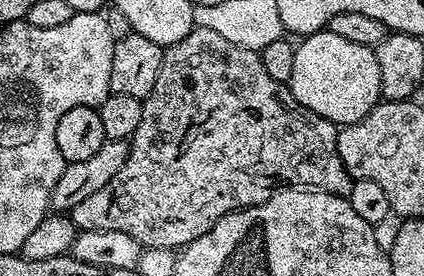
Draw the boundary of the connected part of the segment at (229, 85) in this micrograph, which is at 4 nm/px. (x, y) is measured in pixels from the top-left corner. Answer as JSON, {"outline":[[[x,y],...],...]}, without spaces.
{"outline":[[[194,27],[189,34],[185,34],[185,38],[181,38],[181,42],[169,44],[163,48],[161,70],[157,70],[157,82],[153,82],[153,90],[143,101],[141,122],[129,141],[131,149],[125,158],[125,166],[121,166],[121,170],[113,174],[113,179],[106,186],[101,186],[101,190],[89,194],[85,202],[77,202],[77,206],[71,208],[69,215],[80,232],[121,230],[122,233],[137,238],[137,242],[144,248],[179,250],[193,243],[197,238],[201,238],[201,234],[210,230],[225,214],[236,212],[239,208],[252,208],[254,204],[265,203],[271,197],[271,193],[280,186],[309,188],[316,192],[328,192],[334,196],[350,197],[353,181],[341,162],[341,156],[337,154],[338,137],[339,128],[333,122],[329,122],[329,118],[321,118],[321,114],[313,114],[313,110],[301,106],[301,102],[293,98],[287,84],[269,78],[269,73],[265,70],[259,53],[245,50],[245,46],[233,46],[233,42],[229,42],[229,38],[221,38],[217,30]]]}

